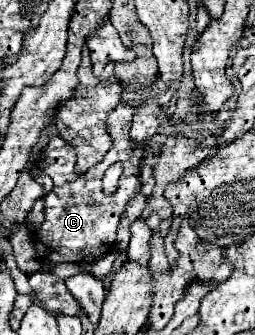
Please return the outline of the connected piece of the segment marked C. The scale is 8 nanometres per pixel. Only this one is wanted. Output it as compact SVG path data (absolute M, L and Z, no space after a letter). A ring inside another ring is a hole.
M119 101L119 105L113 109L113 113L109 113L107 129L109 129L109 137L113 139L113 147L107 151L107 155L103 157L103 161L97 167L89 169L83 175L75 173L74 147L60 136L51 135L47 141L47 147L39 151L41 159L39 159L37 167L53 179L53 189L51 189L51 193L45 195L45 221L33 233L33 245L35 245L39 261L45 261L45 263L73 261L73 263L89 267L99 257L103 257L105 253L109 253L113 249L115 233L117 233L119 221L123 217L123 211L141 185L137 175L139 175L139 163L143 159L143 145L133 147L133 139L129 135L133 111L135 109L131 105L127 105L125 101ZM113 163L123 165L123 175L119 179L119 187L115 189L115 193L105 195L101 181L103 181L105 171Z

